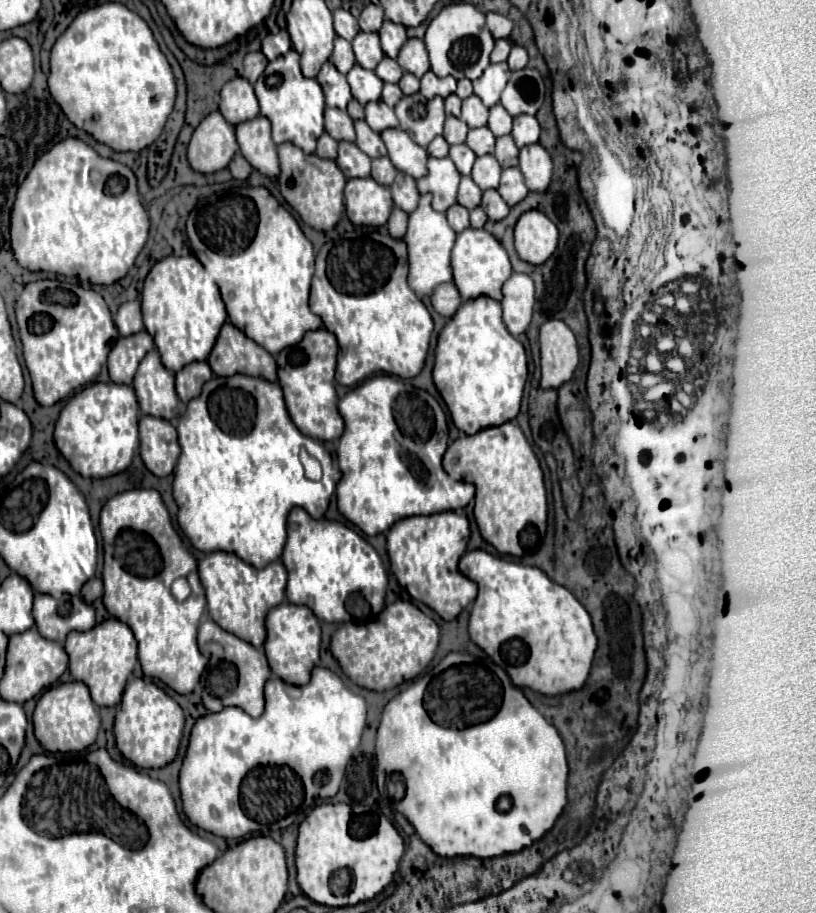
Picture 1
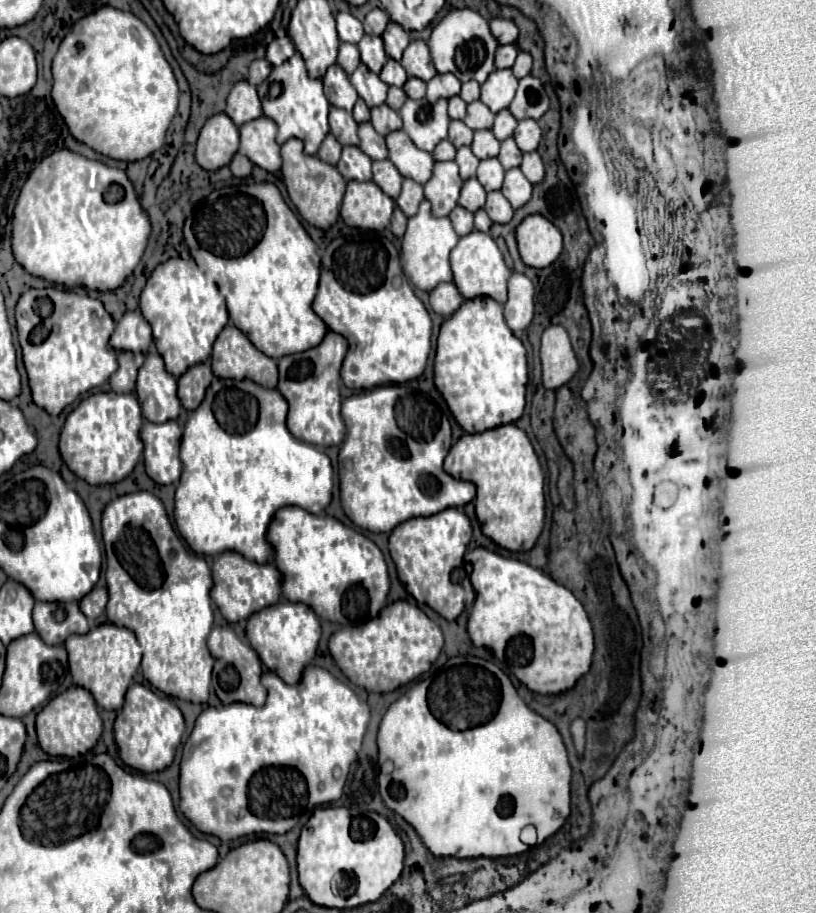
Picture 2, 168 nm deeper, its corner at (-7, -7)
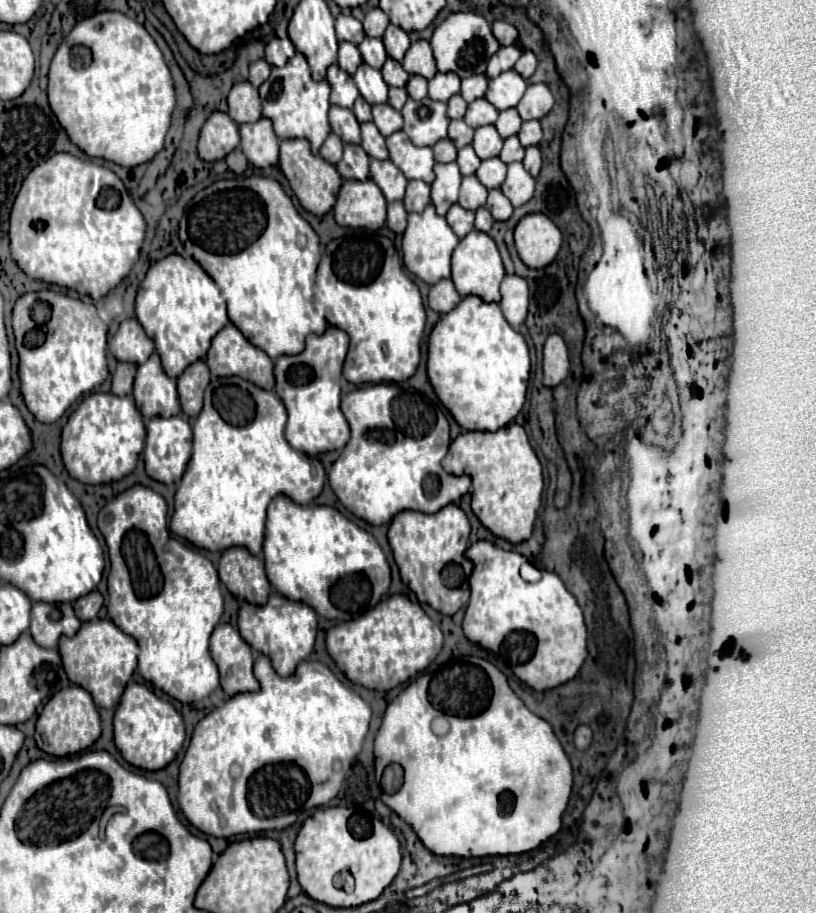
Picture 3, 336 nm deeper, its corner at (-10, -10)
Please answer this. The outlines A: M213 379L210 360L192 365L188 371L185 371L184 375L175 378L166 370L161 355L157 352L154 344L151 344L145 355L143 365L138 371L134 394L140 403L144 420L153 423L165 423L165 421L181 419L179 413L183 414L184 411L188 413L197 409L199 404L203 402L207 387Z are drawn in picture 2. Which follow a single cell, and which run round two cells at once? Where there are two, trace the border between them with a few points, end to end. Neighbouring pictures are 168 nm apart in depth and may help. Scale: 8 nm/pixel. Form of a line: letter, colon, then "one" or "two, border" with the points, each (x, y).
A: two, border (177, 378), (176, 394), (183, 411)

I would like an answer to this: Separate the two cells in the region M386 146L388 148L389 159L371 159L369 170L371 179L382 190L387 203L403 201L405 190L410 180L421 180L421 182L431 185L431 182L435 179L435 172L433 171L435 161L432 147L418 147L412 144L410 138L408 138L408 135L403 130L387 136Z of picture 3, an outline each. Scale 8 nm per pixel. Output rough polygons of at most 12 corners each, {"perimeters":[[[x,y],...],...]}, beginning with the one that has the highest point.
{"perimeters":[[[403,130],[386,137],[389,160],[406,179],[431,185],[432,147],[412,144]],[[371,159],[387,203],[403,201],[408,179],[392,160]]]}

